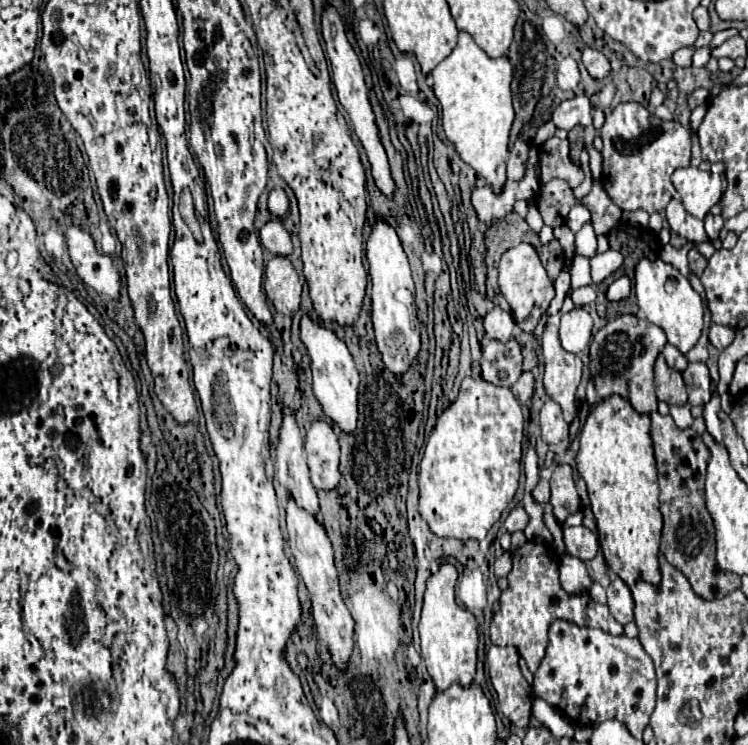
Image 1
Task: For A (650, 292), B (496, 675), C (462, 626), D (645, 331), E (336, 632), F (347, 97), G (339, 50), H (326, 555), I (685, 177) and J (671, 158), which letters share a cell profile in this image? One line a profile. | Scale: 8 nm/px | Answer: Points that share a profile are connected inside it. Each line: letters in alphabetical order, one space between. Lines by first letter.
A
B
C
D
E H
F G
I
J

